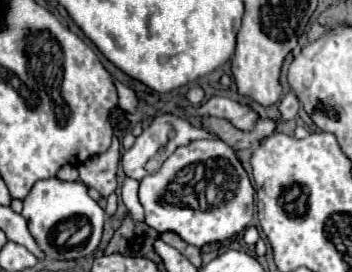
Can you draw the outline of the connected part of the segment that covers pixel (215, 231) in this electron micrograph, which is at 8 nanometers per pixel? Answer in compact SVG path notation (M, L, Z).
M194 140L182 148L176 148L174 154L162 164L162 168L140 182L140 204L146 212L146 224L158 230L160 234L172 230L180 238L196 248L202 248L210 242L222 242L238 232L242 232L254 212L254 188L250 178L236 156L236 150L222 140Z

